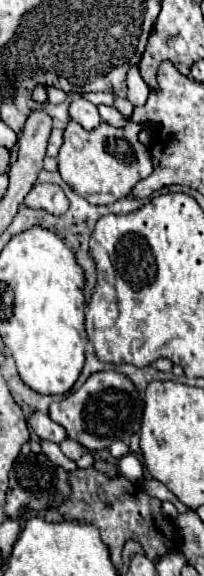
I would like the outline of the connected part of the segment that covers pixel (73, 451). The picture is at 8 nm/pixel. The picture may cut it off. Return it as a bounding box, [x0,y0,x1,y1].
[59,439,83,461]

